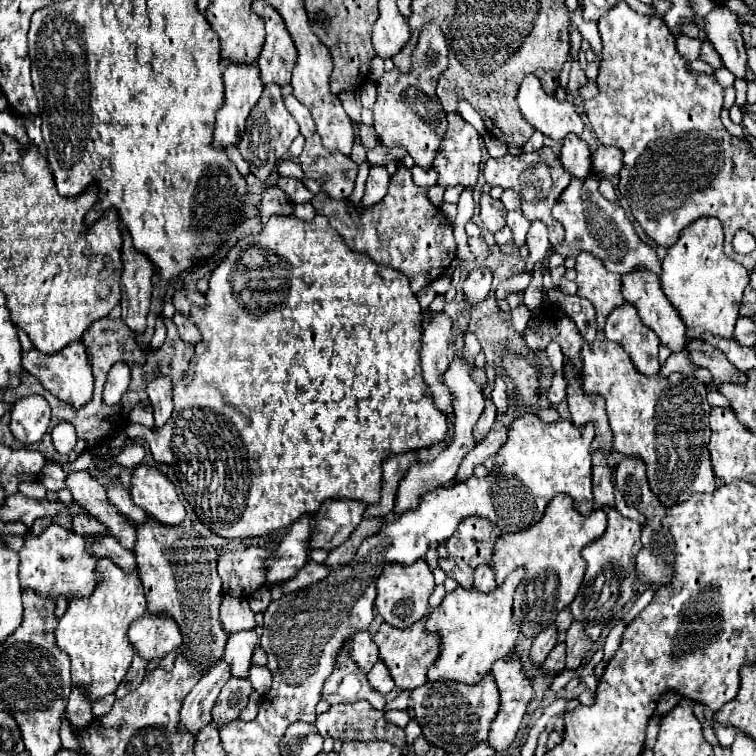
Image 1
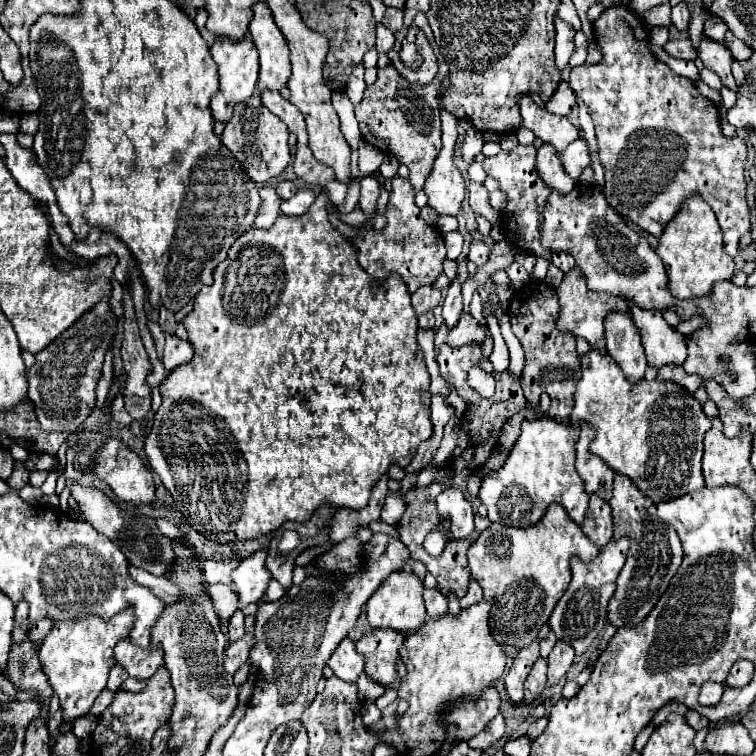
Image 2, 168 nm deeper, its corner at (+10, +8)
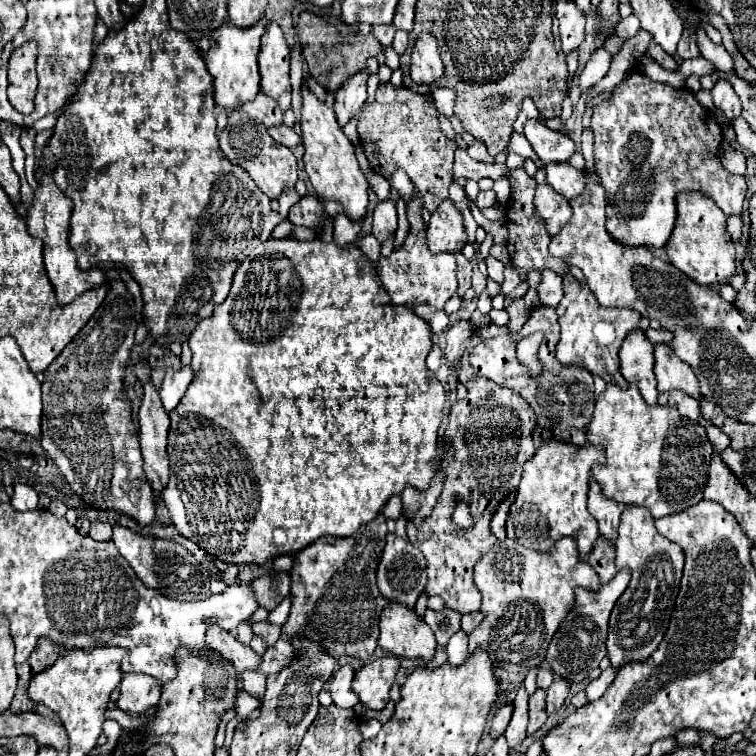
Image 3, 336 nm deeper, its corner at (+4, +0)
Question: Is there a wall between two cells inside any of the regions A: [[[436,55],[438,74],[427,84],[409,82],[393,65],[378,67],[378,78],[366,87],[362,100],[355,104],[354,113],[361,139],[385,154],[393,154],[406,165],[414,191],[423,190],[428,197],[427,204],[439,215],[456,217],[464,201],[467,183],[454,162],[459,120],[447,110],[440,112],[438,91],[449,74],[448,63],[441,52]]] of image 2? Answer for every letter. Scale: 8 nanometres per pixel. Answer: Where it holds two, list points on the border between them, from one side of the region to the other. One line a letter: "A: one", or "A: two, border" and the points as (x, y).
A: two, border (440, 112), (441, 143), (430, 166), (430, 171), (426, 175), (423, 189)

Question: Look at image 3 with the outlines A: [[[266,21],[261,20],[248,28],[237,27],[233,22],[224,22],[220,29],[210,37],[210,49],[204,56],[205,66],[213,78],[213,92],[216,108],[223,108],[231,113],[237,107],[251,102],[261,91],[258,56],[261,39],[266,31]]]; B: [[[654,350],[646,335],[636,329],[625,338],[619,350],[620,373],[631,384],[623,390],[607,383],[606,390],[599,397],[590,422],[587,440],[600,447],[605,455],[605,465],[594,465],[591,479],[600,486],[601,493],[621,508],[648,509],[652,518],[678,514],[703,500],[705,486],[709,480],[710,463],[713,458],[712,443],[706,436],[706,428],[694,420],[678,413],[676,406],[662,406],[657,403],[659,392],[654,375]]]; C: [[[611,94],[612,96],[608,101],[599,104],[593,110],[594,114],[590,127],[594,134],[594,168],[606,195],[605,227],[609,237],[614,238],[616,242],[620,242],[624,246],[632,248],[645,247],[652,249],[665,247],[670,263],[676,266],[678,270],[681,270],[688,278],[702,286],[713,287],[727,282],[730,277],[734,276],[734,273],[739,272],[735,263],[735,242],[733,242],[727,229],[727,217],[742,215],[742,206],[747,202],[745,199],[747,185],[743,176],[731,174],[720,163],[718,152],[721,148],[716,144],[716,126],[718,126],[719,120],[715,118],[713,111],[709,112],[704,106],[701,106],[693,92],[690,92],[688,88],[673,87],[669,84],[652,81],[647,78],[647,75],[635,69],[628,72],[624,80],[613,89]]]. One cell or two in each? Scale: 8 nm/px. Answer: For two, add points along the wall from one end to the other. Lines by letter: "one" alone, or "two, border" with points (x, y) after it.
A: one
B: two, border (631, 385), (633, 384), (637, 388), (641, 396), (650, 405), (657, 403)
C: two, border (727, 216), (705, 193), (696, 190), (681, 191), (675, 197), (674, 224), (665, 246)

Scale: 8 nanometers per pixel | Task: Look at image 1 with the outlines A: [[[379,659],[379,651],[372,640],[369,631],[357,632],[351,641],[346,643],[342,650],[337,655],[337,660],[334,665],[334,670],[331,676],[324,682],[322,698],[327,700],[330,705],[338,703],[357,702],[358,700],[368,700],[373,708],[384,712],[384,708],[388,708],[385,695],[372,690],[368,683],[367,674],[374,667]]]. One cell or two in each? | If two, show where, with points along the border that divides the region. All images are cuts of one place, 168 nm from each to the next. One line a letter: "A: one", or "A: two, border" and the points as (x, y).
A: two, border (351, 641), (348, 651), (349, 657), (366, 675)

